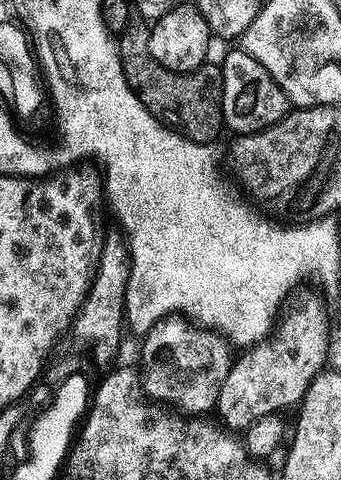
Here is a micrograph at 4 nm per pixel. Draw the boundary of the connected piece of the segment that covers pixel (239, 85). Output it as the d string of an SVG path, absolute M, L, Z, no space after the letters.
M239 46L233 47L233 52L228 52L222 59L222 71L224 73L224 89L222 90L222 110L227 131L235 134L247 134L260 132L269 128L271 124L277 124L283 116L290 111L288 95L270 78L266 67L262 66L243 51Z

